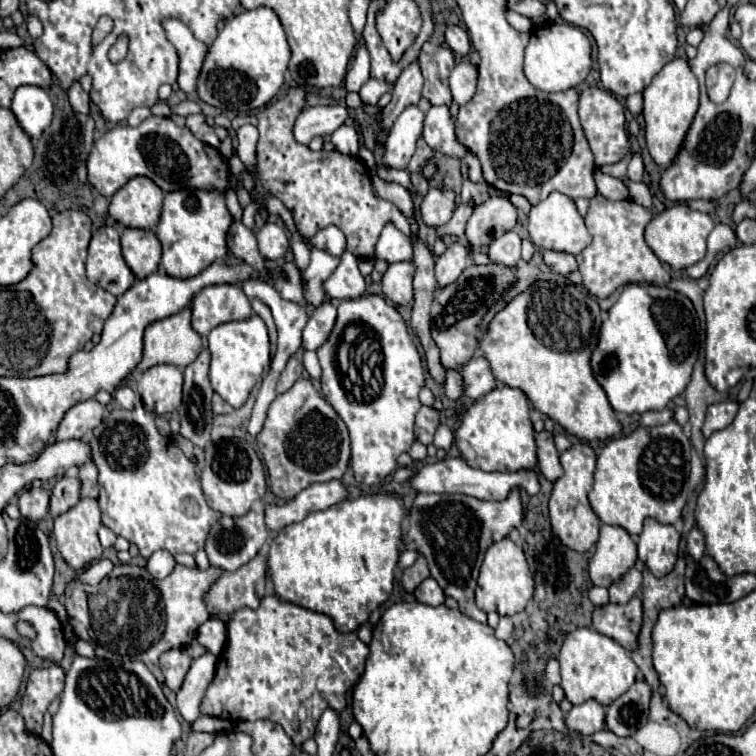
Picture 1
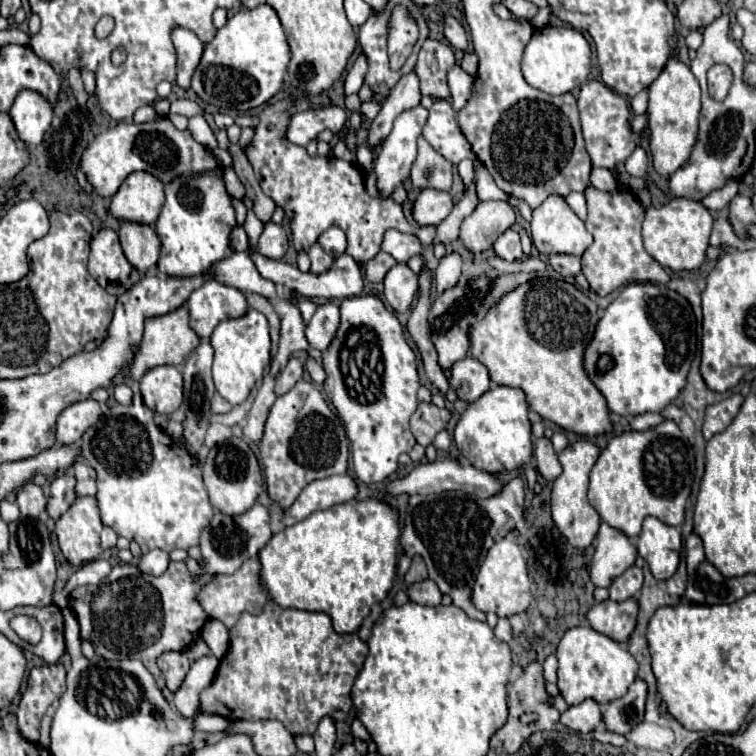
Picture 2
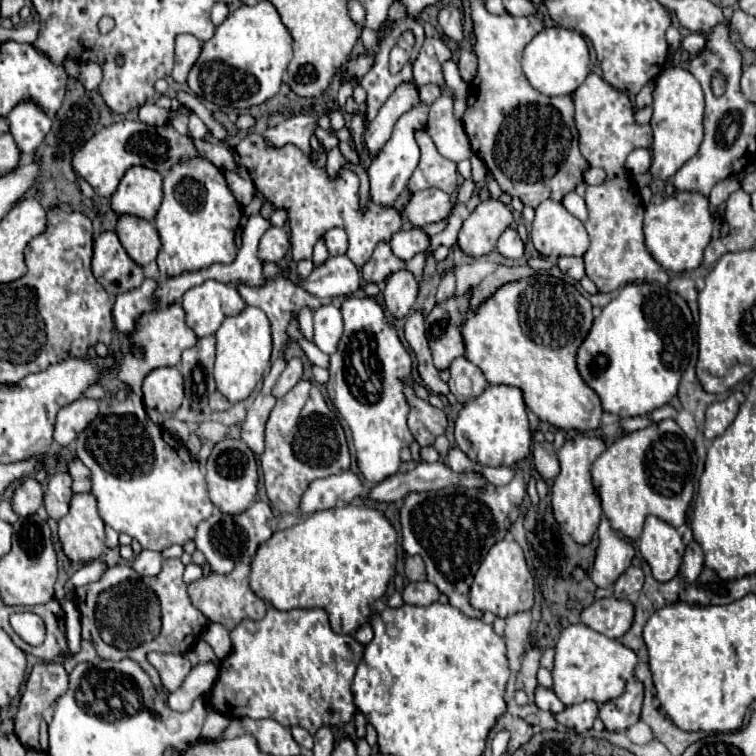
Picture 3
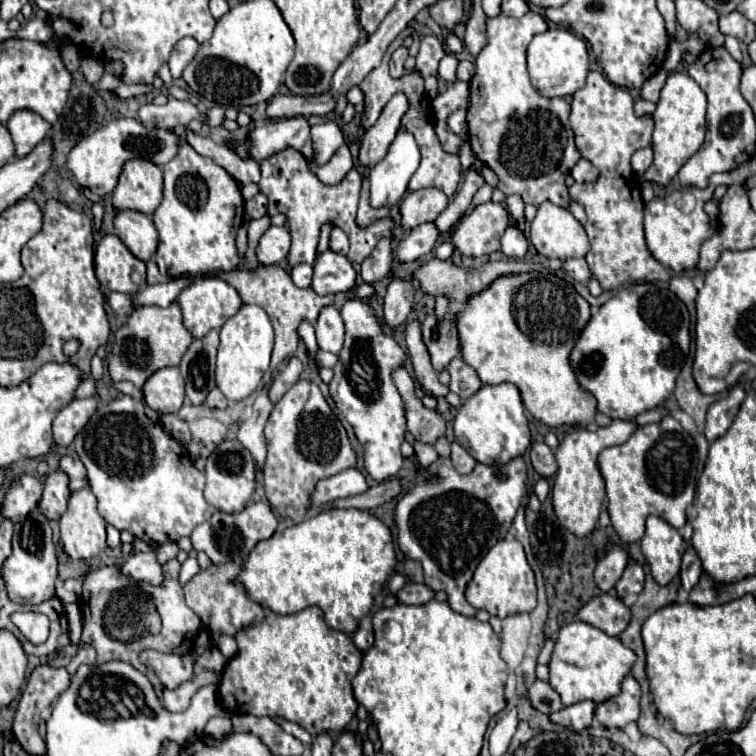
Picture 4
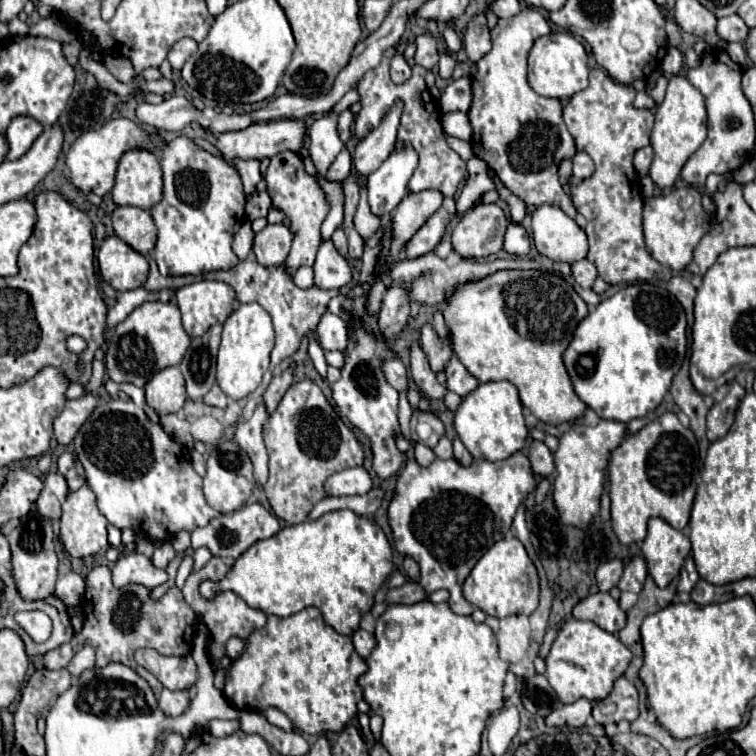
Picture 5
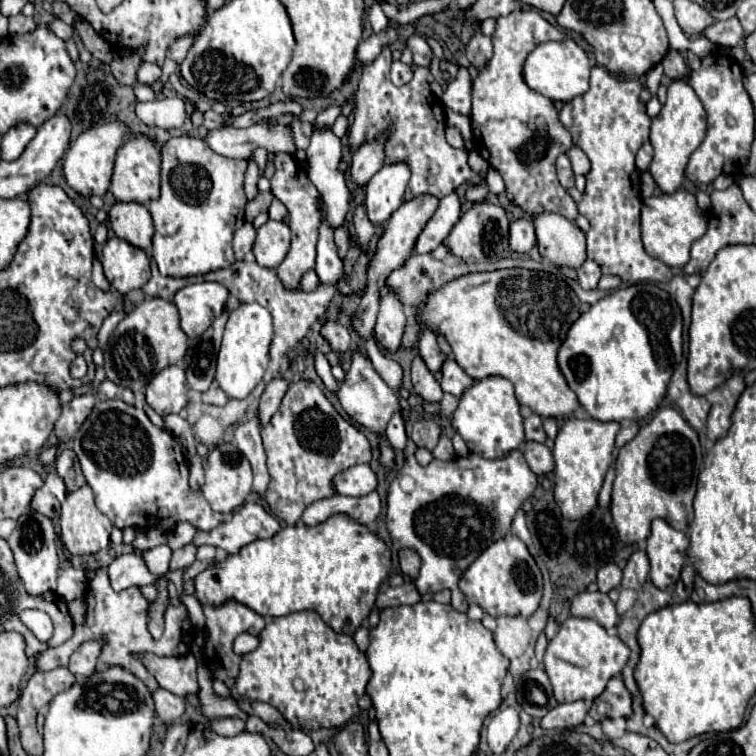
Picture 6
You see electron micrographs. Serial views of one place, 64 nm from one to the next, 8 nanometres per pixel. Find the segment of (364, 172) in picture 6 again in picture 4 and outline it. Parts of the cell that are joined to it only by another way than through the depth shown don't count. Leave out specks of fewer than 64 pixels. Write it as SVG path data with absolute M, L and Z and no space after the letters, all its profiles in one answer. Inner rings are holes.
M396 94L386 108L382 110L378 122L362 136L360 140L360 150L358 150L358 160L364 168L376 166L386 154L396 138L396 132L400 128L400 118L408 110L408 100L404 94Z

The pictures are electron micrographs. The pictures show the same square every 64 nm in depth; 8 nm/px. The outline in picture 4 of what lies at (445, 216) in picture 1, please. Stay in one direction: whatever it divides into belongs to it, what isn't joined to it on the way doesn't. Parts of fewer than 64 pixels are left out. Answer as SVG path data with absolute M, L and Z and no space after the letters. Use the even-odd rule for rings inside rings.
M424 188L408 192L400 202L400 222L406 232L412 228L436 220L438 214L448 206L448 198L438 188Z

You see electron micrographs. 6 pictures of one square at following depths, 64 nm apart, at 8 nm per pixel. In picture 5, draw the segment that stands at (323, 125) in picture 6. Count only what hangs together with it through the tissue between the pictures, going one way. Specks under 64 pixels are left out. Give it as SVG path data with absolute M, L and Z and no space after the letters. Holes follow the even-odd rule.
M350 90L350 92L346 92L344 98L332 108L332 112L334 112L334 114L340 114L340 112L344 112L346 108L350 108L350 106L356 104L356 102L358 102L358 92L356 92L356 90Z

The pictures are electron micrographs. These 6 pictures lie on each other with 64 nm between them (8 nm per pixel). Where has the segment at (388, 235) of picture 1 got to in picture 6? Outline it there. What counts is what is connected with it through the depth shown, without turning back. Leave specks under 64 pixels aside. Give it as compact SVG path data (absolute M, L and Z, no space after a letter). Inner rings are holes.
M450 192L448 196L440 198L440 206L436 214L430 218L430 222L418 236L416 252L426 254L432 252L436 246L440 246L454 228L456 220L460 220L460 216L462 216L462 200L458 198L456 192Z

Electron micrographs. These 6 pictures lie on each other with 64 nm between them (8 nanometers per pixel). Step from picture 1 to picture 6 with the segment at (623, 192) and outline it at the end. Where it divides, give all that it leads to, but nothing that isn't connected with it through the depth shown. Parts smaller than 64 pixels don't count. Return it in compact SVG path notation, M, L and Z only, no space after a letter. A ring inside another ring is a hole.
M572 144L572 148L566 152L566 156L570 158L570 162L572 162L572 170L574 170L576 176L586 174L586 172L590 170L590 160L588 160L588 156L584 154L584 150L582 150L580 146Z

